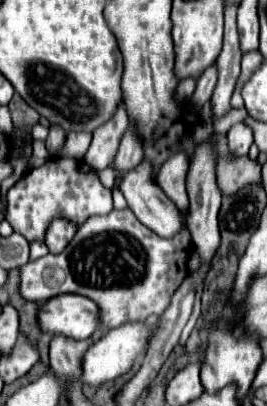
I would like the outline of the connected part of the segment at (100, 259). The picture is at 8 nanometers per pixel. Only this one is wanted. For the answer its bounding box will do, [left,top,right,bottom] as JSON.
[19,208,191,330]

